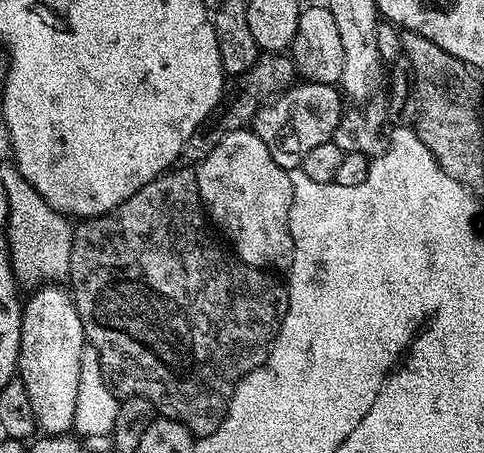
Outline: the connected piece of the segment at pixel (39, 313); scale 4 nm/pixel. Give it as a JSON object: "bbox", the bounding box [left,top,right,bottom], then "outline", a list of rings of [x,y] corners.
{"bbox":[18,284,86,435],"outline":[[[50,284],[31,291],[32,299],[25,301],[20,316],[20,361],[18,381],[26,384],[30,408],[34,408],[37,427],[45,435],[67,434],[72,430],[74,408],[78,404],[78,363],[86,345],[82,320],[72,302],[71,293],[59,285]]]}

